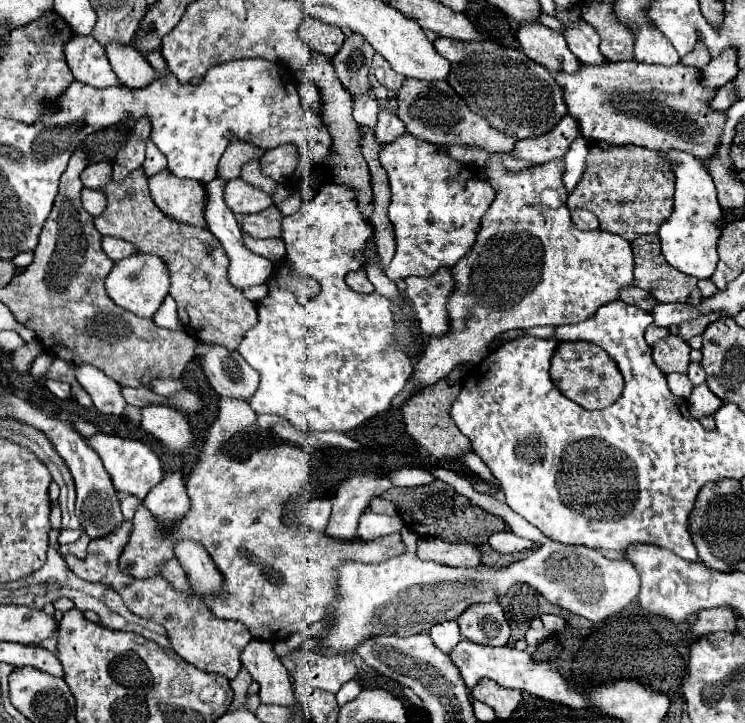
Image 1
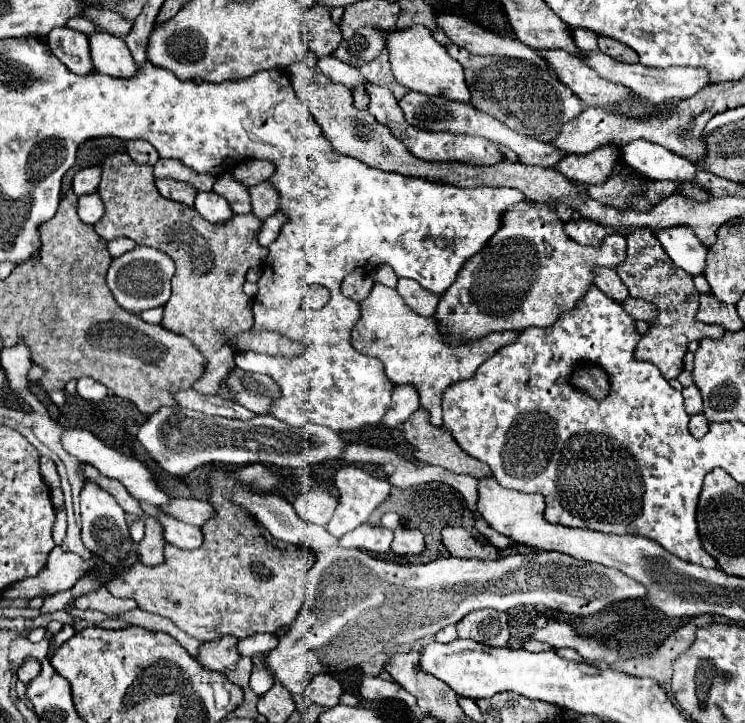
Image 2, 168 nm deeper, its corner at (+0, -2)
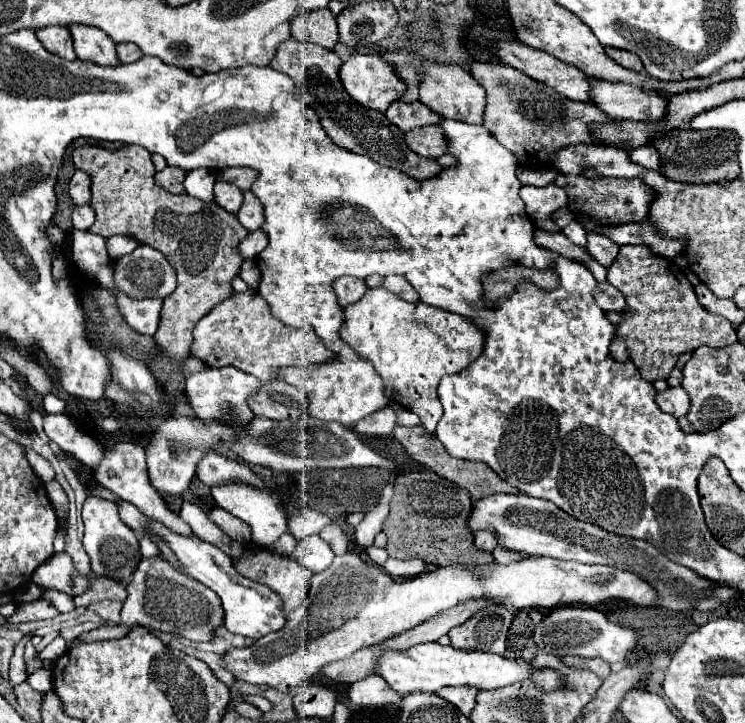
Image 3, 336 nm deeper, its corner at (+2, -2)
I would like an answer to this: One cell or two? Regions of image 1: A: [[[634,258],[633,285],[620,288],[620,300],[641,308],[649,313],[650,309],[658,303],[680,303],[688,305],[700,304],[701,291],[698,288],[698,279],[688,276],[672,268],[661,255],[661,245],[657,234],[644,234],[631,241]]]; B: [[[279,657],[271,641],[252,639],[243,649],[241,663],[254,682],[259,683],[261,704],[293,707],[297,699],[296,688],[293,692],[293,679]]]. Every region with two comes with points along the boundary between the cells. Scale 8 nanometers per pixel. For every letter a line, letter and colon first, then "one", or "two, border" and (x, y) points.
A: two, border (633, 285), (644, 289), (658, 302)
B: one

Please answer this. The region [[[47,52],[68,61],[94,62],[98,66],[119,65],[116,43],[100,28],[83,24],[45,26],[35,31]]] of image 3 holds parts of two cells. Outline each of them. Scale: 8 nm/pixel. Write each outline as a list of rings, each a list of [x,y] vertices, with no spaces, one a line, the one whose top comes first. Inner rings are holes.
[[[71,24],[68,29],[73,38],[77,59],[94,62],[98,66],[113,67],[120,64],[116,43],[103,30],[83,24]]]
[[[58,25],[45,26],[35,31],[35,34],[37,34],[37,39],[39,39],[39,42],[47,52],[68,61],[77,59],[73,38],[71,38],[68,27]]]

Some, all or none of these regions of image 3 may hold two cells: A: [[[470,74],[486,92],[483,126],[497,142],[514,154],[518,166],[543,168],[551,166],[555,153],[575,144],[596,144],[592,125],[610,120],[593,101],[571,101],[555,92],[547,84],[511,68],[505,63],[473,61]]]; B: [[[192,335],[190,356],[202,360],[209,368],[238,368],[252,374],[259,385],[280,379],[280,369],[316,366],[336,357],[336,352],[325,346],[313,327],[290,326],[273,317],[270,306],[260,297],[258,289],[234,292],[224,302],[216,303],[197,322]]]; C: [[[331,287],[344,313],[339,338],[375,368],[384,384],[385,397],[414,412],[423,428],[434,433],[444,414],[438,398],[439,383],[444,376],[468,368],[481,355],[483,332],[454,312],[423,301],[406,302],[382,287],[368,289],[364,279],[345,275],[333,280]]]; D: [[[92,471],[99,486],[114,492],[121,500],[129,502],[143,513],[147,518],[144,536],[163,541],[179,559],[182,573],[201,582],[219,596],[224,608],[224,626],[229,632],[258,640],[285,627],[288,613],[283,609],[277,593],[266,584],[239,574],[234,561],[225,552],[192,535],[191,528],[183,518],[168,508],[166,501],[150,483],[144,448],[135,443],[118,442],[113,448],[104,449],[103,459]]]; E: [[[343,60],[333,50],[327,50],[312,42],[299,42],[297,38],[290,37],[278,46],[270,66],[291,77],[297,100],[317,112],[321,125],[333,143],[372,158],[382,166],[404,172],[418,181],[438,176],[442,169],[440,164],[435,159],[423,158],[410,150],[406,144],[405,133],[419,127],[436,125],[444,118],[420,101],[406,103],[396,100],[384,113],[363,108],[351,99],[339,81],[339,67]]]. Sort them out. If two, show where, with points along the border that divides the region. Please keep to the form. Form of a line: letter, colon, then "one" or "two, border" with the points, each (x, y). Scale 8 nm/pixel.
A: one
B: one
C: two, border (367, 288), (357, 301), (350, 303), (343, 309)
D: two, border (147, 519), (152, 518), (160, 521), (176, 533), (191, 535)
E: two, border (384, 113), (393, 123), (404, 134)

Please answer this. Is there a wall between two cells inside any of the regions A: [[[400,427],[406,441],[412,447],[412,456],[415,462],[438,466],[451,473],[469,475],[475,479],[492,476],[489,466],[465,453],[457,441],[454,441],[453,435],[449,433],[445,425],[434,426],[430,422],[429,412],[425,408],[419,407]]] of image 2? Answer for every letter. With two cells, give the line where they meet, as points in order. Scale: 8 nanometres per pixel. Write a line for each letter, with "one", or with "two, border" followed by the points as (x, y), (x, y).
A: one

